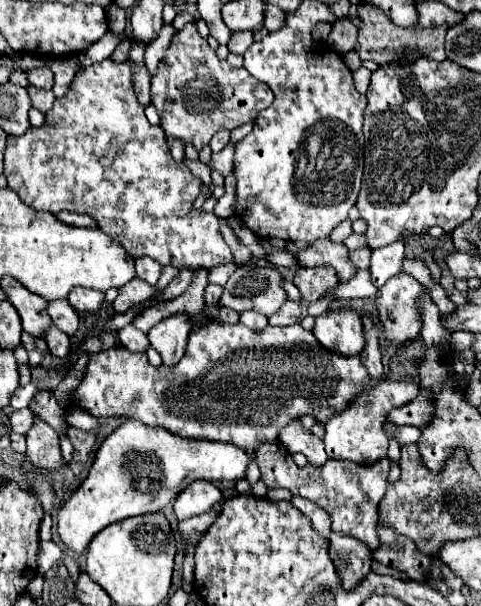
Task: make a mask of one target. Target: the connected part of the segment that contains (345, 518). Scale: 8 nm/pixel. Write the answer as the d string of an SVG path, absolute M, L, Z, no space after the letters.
M280 441L264 443L260 449L254 451L258 459L258 467L262 473L262 481L272 487L288 489L292 495L300 495L312 503L316 503L320 509L324 509L332 517L332 529L338 533L344 533L348 537L358 539L360 543L368 545L368 549L374 553L380 547L378 537L378 503L386 493L388 487L388 471L390 471L390 459L382 457L376 461L376 465L352 465L350 461L332 461L328 459L324 467L296 467L292 461L292 455L284 449Z

